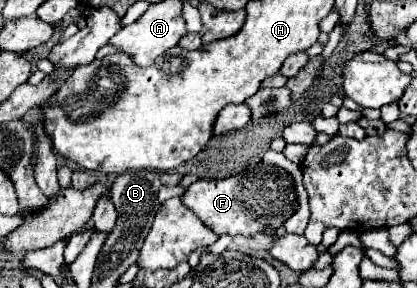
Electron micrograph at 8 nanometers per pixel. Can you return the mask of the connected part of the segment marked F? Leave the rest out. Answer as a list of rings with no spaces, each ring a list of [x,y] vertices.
[[[257,163],[249,171],[225,179],[199,179],[183,195],[183,203],[217,235],[253,237],[267,229],[275,235],[277,229],[297,211],[297,191],[293,177],[277,165]]]

